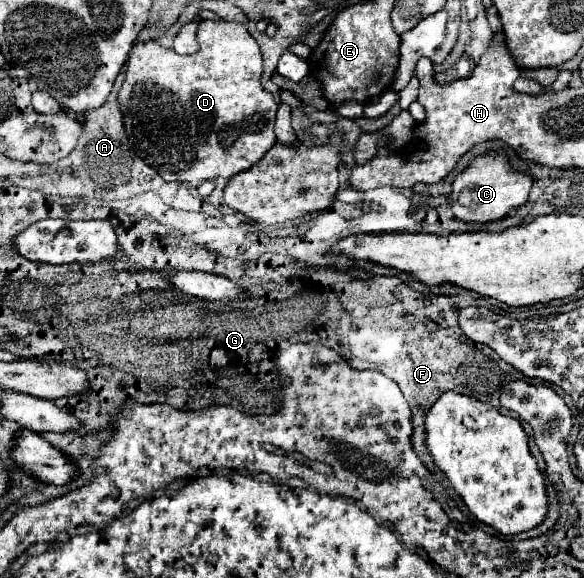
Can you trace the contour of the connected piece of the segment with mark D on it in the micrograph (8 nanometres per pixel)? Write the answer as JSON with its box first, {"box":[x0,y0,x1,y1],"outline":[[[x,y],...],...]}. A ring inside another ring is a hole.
{"box":[117,19,277,187],"outline":[[[203,19],[199,21],[197,43],[199,51],[195,55],[177,55],[173,49],[161,47],[155,39],[137,43],[129,53],[125,63],[127,73],[117,93],[133,151],[165,181],[183,181],[195,187],[203,179],[231,179],[239,171],[249,169],[277,141],[273,133],[277,101],[259,83],[263,59],[247,27],[239,21]]]}

